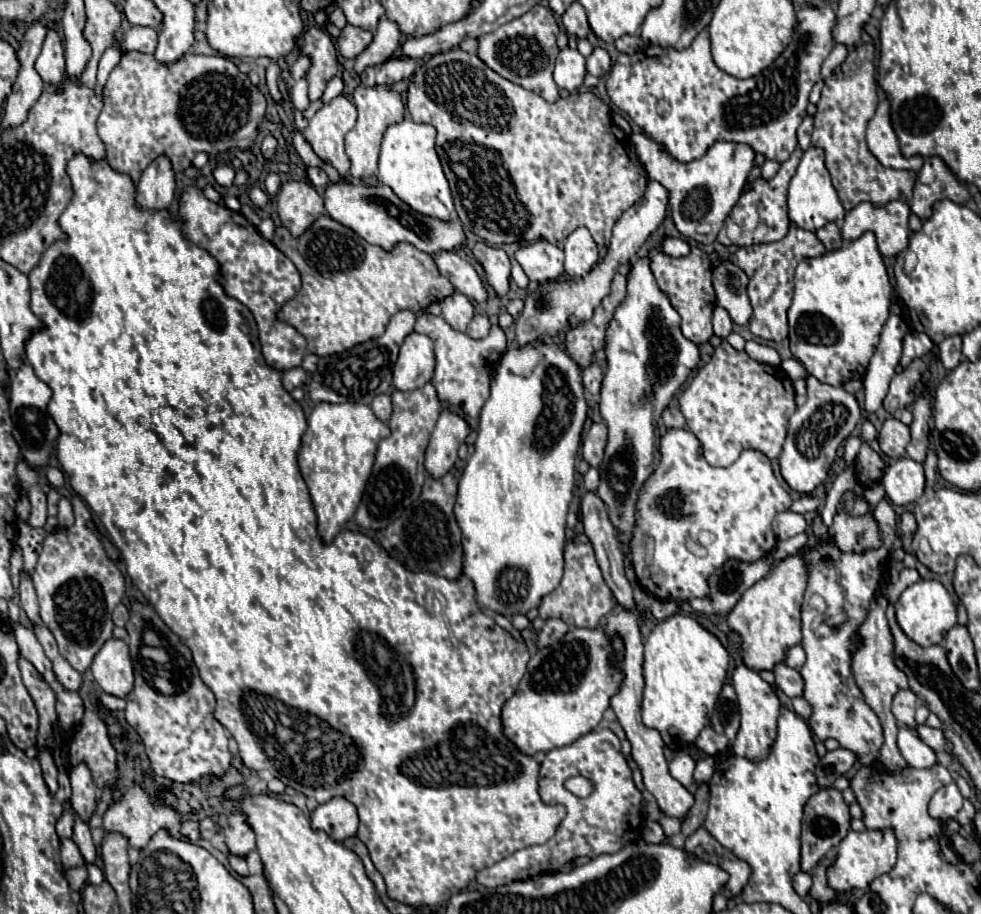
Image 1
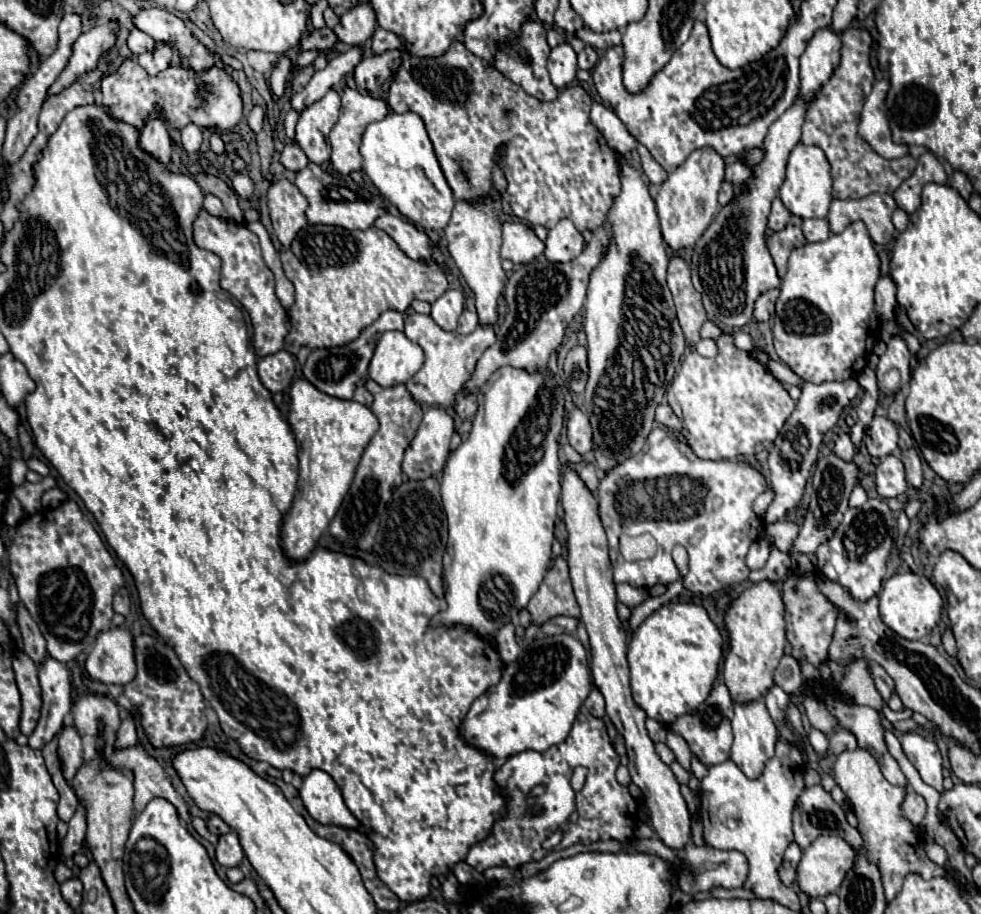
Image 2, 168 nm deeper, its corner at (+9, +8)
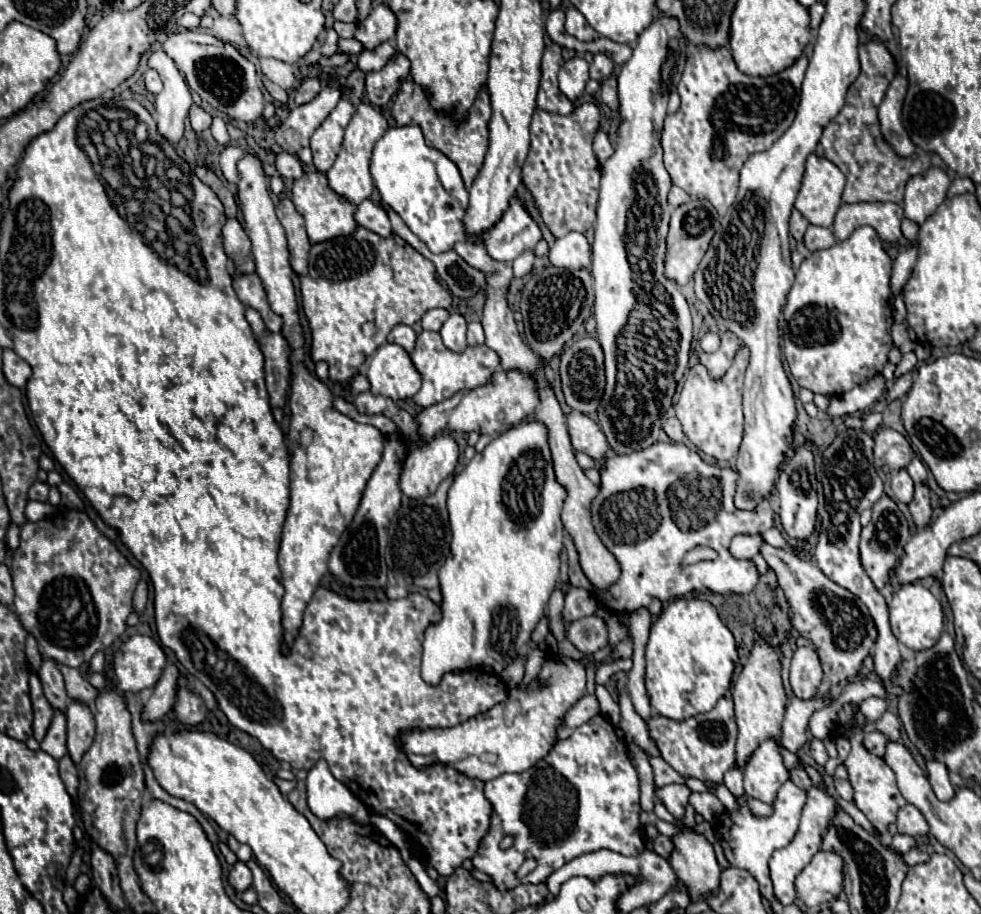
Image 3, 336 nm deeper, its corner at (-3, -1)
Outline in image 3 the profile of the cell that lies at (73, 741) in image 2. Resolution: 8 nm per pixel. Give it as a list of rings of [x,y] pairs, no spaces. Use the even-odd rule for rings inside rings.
[[[71,701],[71,705],[65,711],[65,717],[67,717],[67,749],[71,759],[79,763],[95,737],[95,719],[91,709],[81,701]]]

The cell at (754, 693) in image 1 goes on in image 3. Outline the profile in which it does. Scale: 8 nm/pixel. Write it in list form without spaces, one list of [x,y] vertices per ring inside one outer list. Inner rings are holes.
[[[773,739],[763,741],[749,757],[743,769],[745,795],[755,797],[763,803],[773,803],[779,787],[789,779],[789,771],[783,765],[779,747]]]

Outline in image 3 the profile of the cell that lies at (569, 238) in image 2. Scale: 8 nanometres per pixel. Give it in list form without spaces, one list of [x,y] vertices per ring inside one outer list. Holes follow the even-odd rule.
[[[571,231],[553,243],[549,249],[549,261],[567,271],[587,269],[591,265],[591,245],[583,233]]]

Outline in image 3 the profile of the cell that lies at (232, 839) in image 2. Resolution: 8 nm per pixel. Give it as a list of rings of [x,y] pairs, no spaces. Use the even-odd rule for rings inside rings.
[[[239,861],[233,869],[231,869],[231,873],[229,873],[229,885],[235,889],[235,891],[247,891],[249,887],[251,887],[251,871],[249,871],[249,867],[243,863],[243,861]]]

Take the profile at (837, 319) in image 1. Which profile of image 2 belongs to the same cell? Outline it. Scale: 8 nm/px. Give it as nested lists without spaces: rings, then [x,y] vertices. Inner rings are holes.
[[[853,222],[841,234],[831,234],[823,242],[795,248],[789,256],[787,274],[781,282],[773,342],[779,358],[803,380],[819,384],[829,380],[855,378],[865,366],[879,338],[879,318],[873,312],[873,290],[879,280],[879,256],[863,222]]]

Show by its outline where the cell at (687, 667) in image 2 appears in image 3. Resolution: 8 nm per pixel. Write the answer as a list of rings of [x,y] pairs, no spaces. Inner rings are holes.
[[[673,599],[651,625],[647,641],[647,693],[659,715],[675,721],[711,711],[731,687],[731,675],[739,661],[735,639],[719,619],[717,609],[703,599]]]

